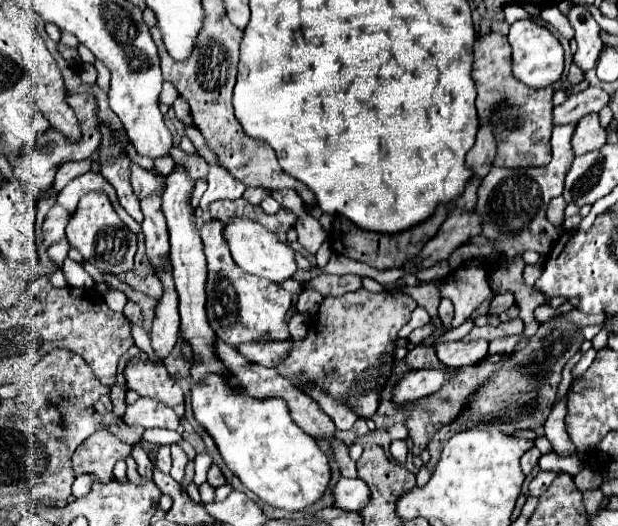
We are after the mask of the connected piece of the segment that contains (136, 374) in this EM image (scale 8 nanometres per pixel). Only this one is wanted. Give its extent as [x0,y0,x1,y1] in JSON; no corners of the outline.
[123,357,185,417]

